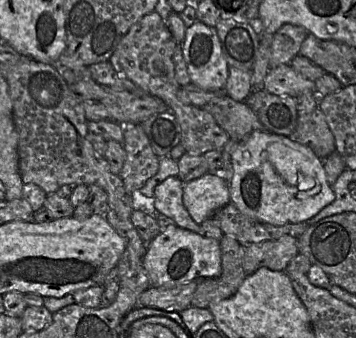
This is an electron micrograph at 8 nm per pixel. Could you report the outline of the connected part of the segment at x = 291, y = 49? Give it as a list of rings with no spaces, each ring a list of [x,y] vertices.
[[[284,24],[273,35],[270,46],[270,68],[289,65],[300,53],[308,32],[302,27]]]

